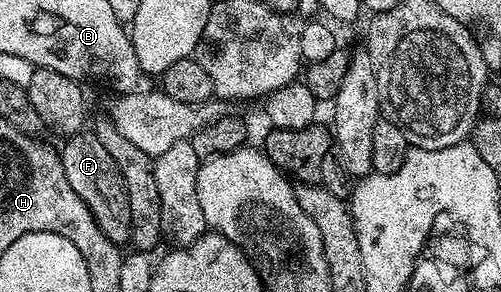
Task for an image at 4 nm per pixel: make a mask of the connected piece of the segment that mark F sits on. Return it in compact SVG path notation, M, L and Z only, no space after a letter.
M83 130L69 135L65 142L64 148L60 150L60 155L67 183L90 208L99 227L102 228L103 234L108 239L119 246L129 243L131 241L132 213L125 180L123 180L121 172L116 169L114 158L102 146L102 142L92 130Z

